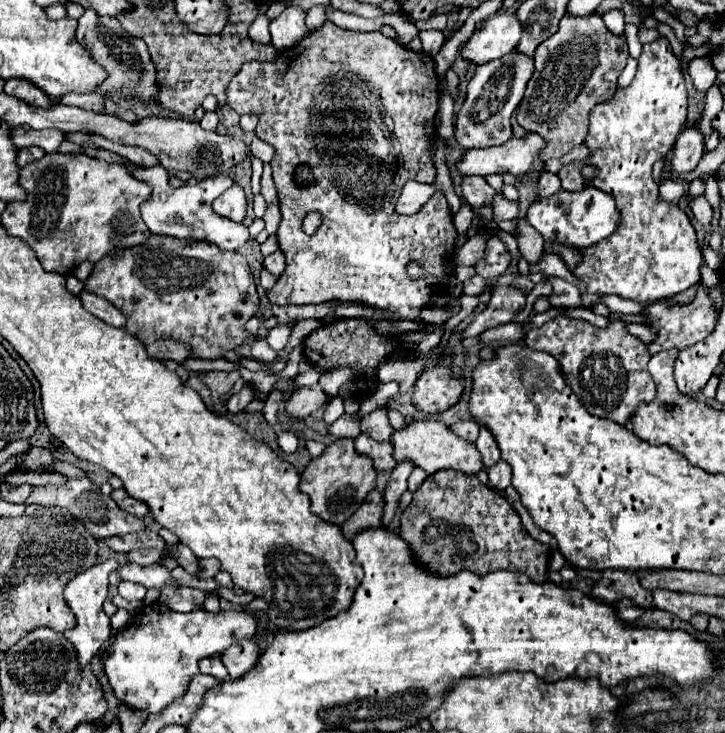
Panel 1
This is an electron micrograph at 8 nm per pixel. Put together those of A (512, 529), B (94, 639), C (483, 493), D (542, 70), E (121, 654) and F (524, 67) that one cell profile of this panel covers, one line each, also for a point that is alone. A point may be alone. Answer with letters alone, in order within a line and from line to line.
A C
B
D
E
F

